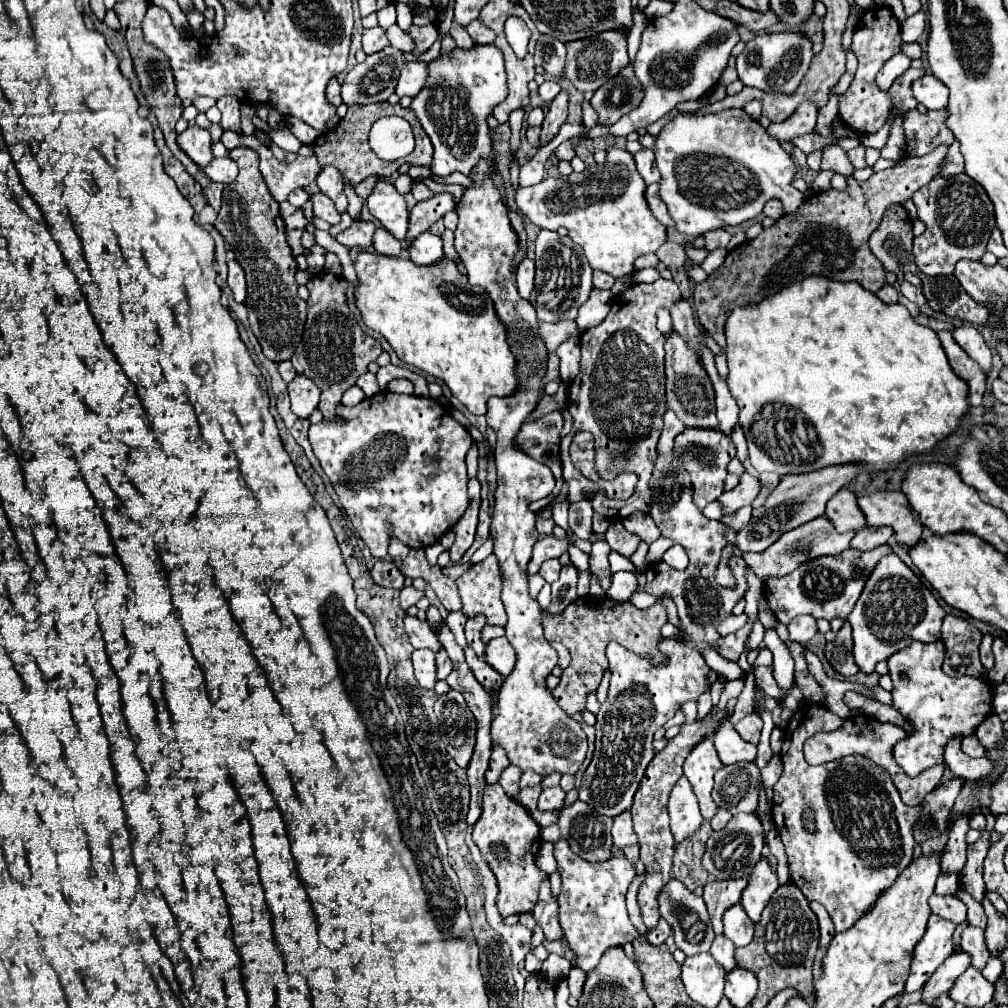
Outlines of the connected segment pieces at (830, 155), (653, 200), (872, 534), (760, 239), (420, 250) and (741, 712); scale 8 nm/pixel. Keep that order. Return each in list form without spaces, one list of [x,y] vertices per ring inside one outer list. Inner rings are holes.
[[[829,144],[823,148],[823,160],[821,160],[823,170],[835,170],[835,173],[851,176],[854,172],[851,162],[845,156],[845,150],[839,148],[837,144]]]
[[[649,184],[649,186],[647,186],[647,190],[645,190],[647,206],[649,206],[651,214],[653,214],[661,224],[665,224],[665,226],[673,226],[673,220],[671,220],[671,216],[669,216],[669,212],[667,212],[667,208],[665,208],[663,200],[659,200],[657,190],[659,190],[659,186],[657,186],[657,184]]]
[[[867,526],[867,528],[857,530],[855,538],[851,540],[851,548],[871,550],[871,548],[877,548],[879,544],[885,544],[891,536],[893,536],[893,528],[887,528],[887,526],[869,528],[869,526]]]
[[[939,146],[939,148],[935,148],[935,152],[931,152],[923,158],[911,158],[911,156],[903,158],[895,166],[875,172],[867,182],[857,182],[855,178],[849,178],[847,188],[843,192],[831,188],[827,192],[815,192],[815,194],[807,196],[797,212],[785,214],[771,228],[765,228],[757,238],[743,242],[737,250],[731,250],[727,254],[725,262],[721,264],[721,268],[715,270],[713,274],[709,274],[705,284],[701,282],[695,286],[693,306],[695,306],[699,322],[709,330],[709,334],[715,338],[715,342],[721,348],[725,348],[723,324],[725,324],[727,316],[731,314],[733,306],[747,304],[747,302],[759,302],[759,300],[763,300],[763,296],[769,296],[771,292],[777,292],[779,288],[799,282],[811,274],[827,276],[827,278],[841,280],[841,282],[855,280],[869,292],[877,292],[879,288],[883,288],[885,286],[885,268],[883,268],[881,260],[877,256],[873,256],[873,252],[869,250],[869,236],[879,226],[879,220],[889,204],[893,204],[893,202],[901,204],[903,198],[911,198],[915,190],[929,184],[939,174],[939,166],[945,160],[945,154],[947,154],[947,146]]]
[[[423,232],[405,248],[405,252],[411,258],[411,262],[427,266],[427,264],[435,264],[443,258],[443,244],[441,244],[439,236],[431,234],[431,232]]]
[[[751,666],[750,672],[746,675],[744,689],[737,698],[733,714],[731,716],[731,723],[736,724],[746,715],[754,711],[755,706],[755,668]]]

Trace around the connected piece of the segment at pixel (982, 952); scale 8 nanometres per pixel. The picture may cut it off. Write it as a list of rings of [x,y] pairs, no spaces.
[[[969,926],[961,936],[961,948],[971,956],[971,966],[983,970],[989,960],[989,950],[985,946],[985,936],[981,928]]]

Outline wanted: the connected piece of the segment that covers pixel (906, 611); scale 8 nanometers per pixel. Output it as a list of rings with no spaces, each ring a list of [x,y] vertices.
[[[885,556],[871,572],[867,588],[857,600],[849,624],[853,626],[853,656],[863,672],[873,672],[879,660],[887,660],[891,652],[897,652],[911,644],[913,640],[935,642],[941,638],[941,622],[945,610],[939,606],[931,590],[921,582],[921,578],[897,556]]]

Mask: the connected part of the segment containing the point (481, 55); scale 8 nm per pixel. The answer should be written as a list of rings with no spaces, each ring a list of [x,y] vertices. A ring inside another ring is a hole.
[[[473,44],[469,50],[455,50],[453,56],[441,56],[437,62],[429,64],[429,78],[425,88],[413,98],[411,110],[417,114],[421,126],[425,128],[427,136],[433,142],[433,162],[431,172],[445,178],[453,172],[463,172],[465,176],[471,174],[471,168],[479,162],[479,158],[491,158],[491,138],[489,138],[489,126],[487,126],[487,114],[495,104],[499,104],[507,96],[507,78],[505,78],[505,66],[503,66],[503,54],[495,46],[481,46]]]

